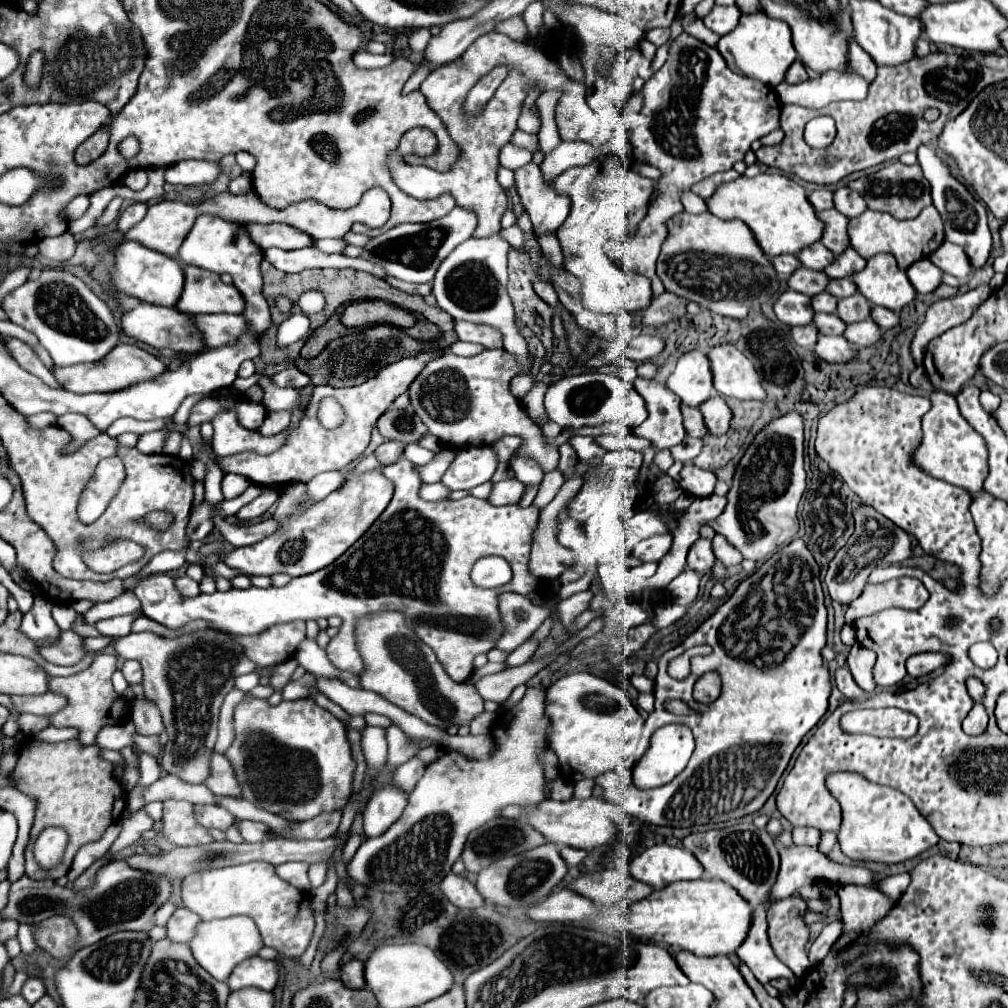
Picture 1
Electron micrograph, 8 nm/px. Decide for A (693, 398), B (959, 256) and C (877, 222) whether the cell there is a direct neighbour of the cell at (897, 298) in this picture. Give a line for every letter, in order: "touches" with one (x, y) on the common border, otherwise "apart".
A: apart
B: apart
C: touches (893, 257)

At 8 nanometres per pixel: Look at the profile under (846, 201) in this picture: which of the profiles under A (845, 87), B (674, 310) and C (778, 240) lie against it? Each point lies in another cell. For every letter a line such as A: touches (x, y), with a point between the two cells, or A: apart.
A: apart
B: apart
C: apart

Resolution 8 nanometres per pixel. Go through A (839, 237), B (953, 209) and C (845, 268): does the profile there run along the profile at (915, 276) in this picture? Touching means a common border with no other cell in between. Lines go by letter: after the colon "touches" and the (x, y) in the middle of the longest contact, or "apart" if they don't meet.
A: apart
B: apart
C: apart

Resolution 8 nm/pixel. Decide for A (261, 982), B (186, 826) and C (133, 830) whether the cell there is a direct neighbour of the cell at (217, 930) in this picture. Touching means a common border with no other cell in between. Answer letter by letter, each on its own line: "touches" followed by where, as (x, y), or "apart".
A: touches (239, 963)
B: apart
C: apart

